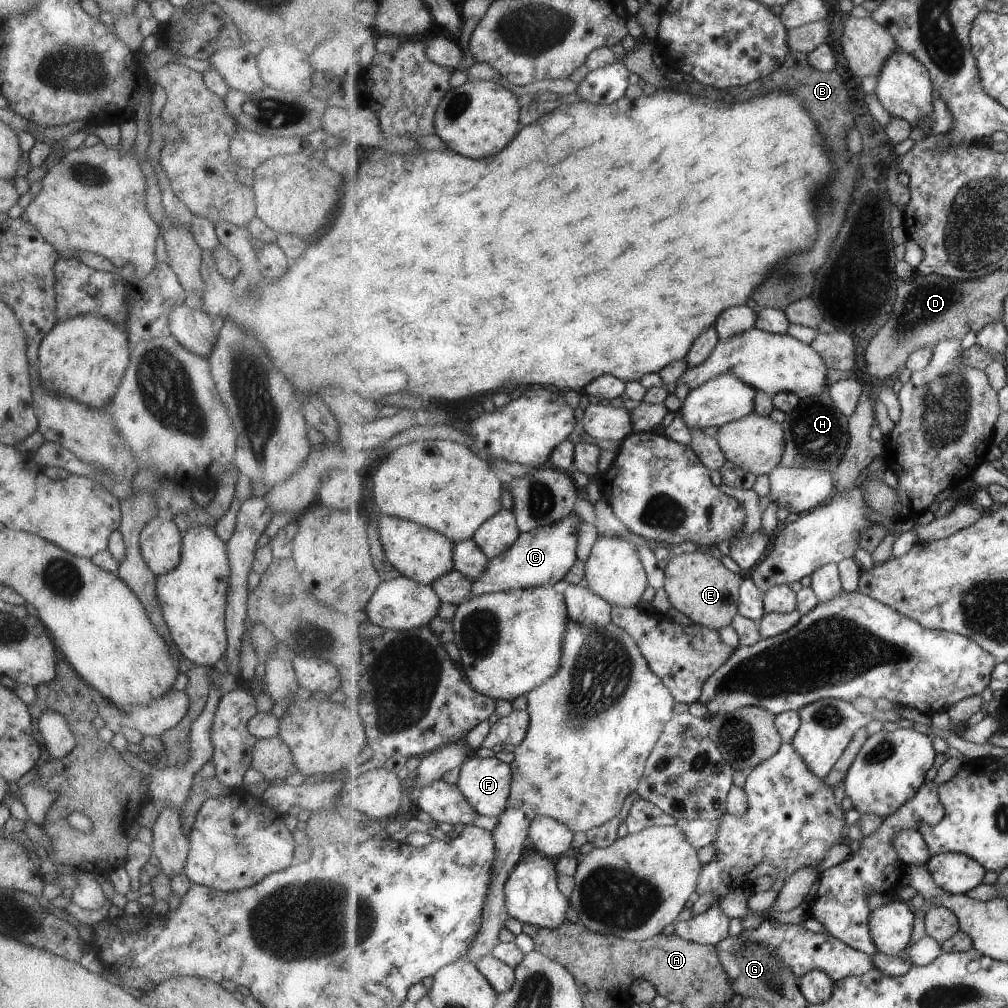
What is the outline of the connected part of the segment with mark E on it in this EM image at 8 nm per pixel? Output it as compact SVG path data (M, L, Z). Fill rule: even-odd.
M705 549L671 557L666 566L665 590L675 609L694 624L715 630L729 626L738 616L740 586L743 578L731 572L721 560L713 558Z

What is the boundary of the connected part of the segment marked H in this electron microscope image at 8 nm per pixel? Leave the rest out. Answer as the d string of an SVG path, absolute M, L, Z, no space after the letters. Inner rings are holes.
M829 388L821 397L803 398L801 404L785 416L782 425L786 438L786 453L781 464L783 467L817 468L834 474L850 448L850 417L839 410Z

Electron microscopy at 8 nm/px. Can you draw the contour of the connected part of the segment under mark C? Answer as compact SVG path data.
M573 511L568 517L552 525L521 533L518 541L507 552L490 559L487 570L480 577L473 579L472 592L466 600L487 593L557 584L579 559L578 531L581 522Z

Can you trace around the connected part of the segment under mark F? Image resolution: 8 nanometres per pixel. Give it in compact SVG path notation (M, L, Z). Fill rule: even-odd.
M495 757L469 758L461 766L459 788L479 814L496 816L506 812L514 772L512 766Z

